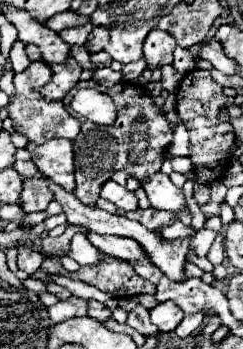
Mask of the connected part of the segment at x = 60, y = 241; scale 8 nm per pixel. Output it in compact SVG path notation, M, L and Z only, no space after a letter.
M69 226L61 236L57 238L49 238L49 236L43 236L43 246L47 250L47 256L63 256L67 250L69 250L69 242L73 238L73 234L77 232L79 228L77 226Z

